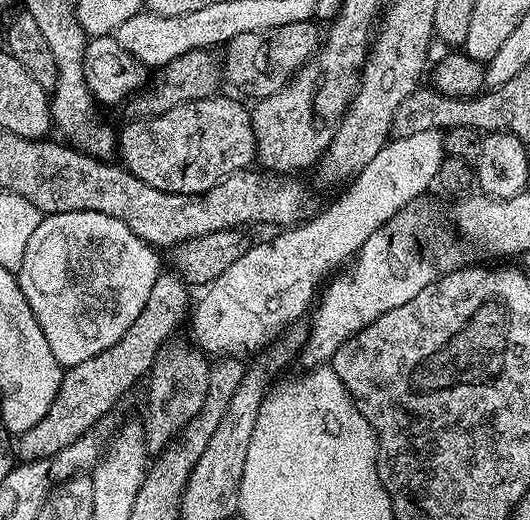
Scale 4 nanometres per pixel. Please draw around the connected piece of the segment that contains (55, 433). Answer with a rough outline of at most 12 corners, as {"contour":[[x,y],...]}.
{"contour":[[160,271],[137,322],[66,369],[49,414],[17,440],[50,460],[91,428],[164,351],[188,285]]}

